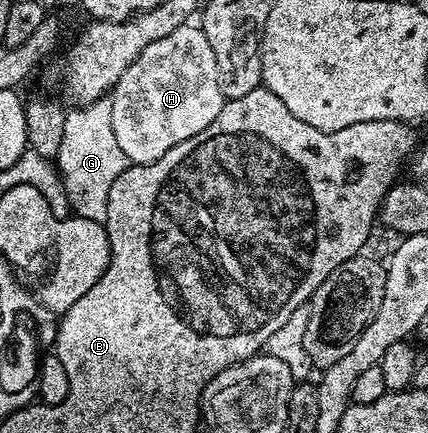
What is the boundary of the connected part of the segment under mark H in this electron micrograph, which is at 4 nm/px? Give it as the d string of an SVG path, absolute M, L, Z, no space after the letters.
M188 23L177 27L177 31L165 35L165 39L157 39L145 47L121 75L121 79L109 94L111 102L111 118L113 119L113 135L117 135L117 143L121 151L125 151L128 162L133 165L148 165L165 155L177 143L185 143L185 139L193 139L221 111L225 98L219 86L219 68L213 55L213 47L205 39L202 28L198 24Z

